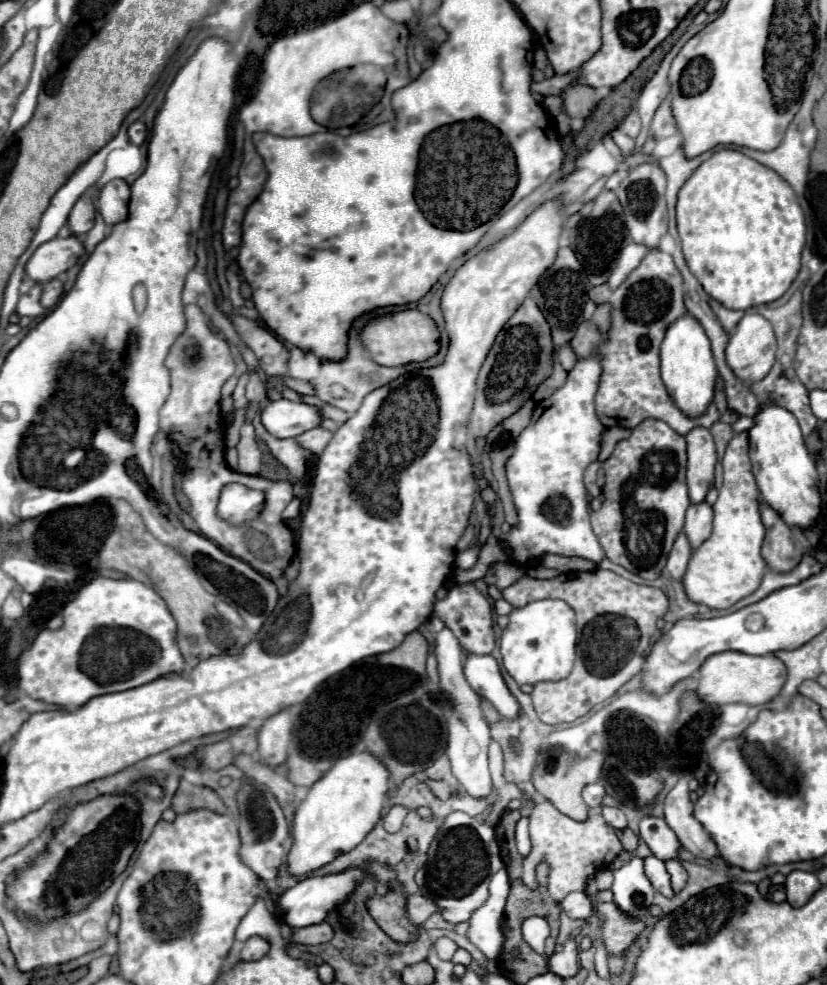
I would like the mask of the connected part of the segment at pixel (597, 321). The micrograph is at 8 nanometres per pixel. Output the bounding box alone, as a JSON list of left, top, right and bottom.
[590,304,612,334]

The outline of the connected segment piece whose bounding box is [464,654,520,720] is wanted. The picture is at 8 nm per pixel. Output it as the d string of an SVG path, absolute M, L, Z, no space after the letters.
M468 654L464 662L464 674L468 684L486 698L502 718L516 720L520 716L520 704L516 696L508 690L498 662L492 656L476 656Z

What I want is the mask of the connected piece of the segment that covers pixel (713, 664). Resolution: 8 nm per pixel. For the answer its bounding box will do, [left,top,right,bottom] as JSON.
[698,652,786,706]

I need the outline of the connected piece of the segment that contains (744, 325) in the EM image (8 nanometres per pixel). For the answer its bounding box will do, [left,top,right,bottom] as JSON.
[726,312,776,386]

